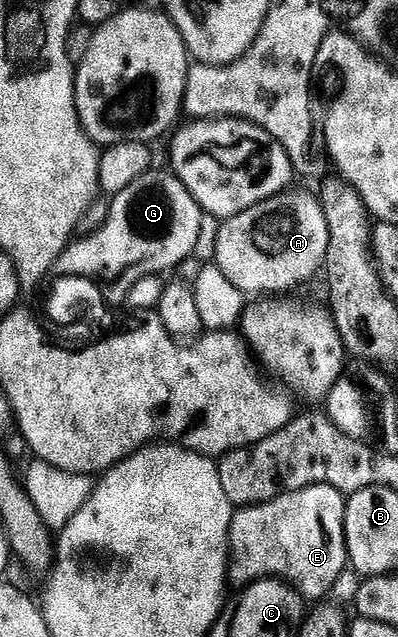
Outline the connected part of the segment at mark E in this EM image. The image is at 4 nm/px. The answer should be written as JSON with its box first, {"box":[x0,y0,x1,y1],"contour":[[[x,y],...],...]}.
{"box":[228,485,350,600],"contour":[[[315,485],[307,489],[289,491],[266,503],[240,508],[233,516],[229,534],[231,562],[228,574],[240,585],[259,579],[284,579],[297,588],[306,600],[332,596],[335,581],[350,566],[349,550],[345,544],[345,505],[347,499],[331,485]]]}

